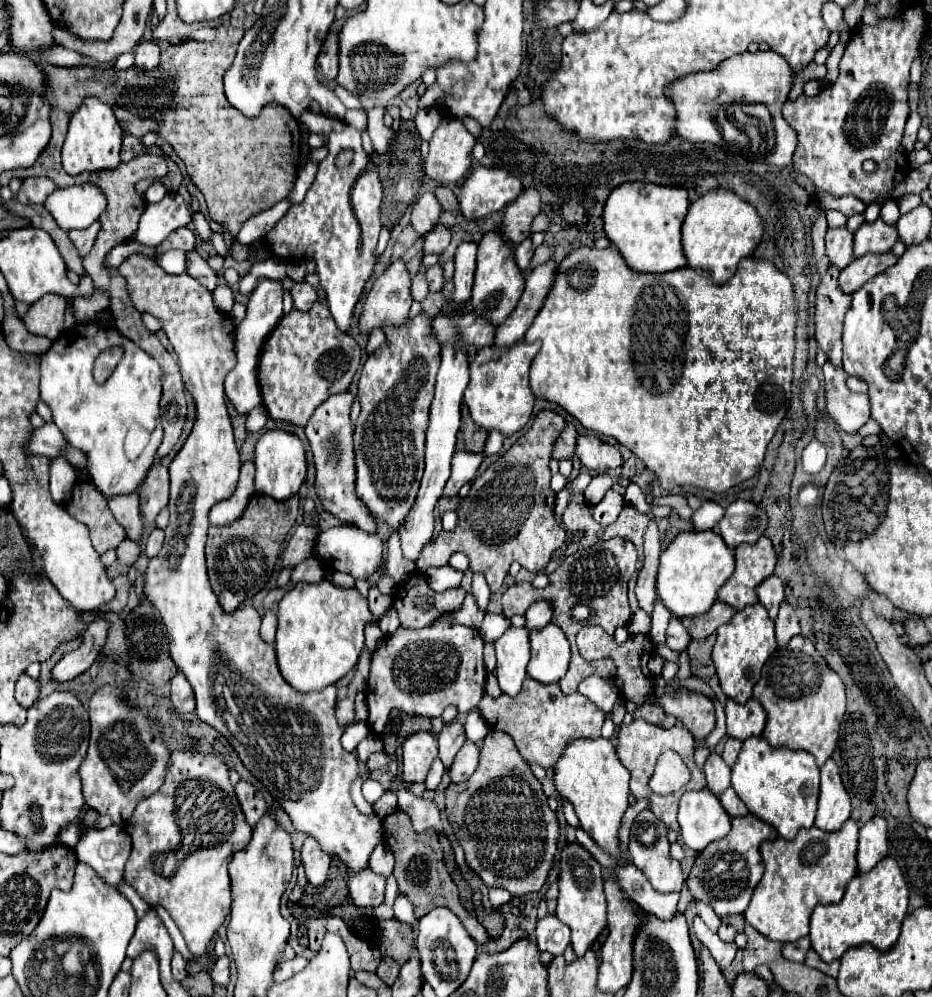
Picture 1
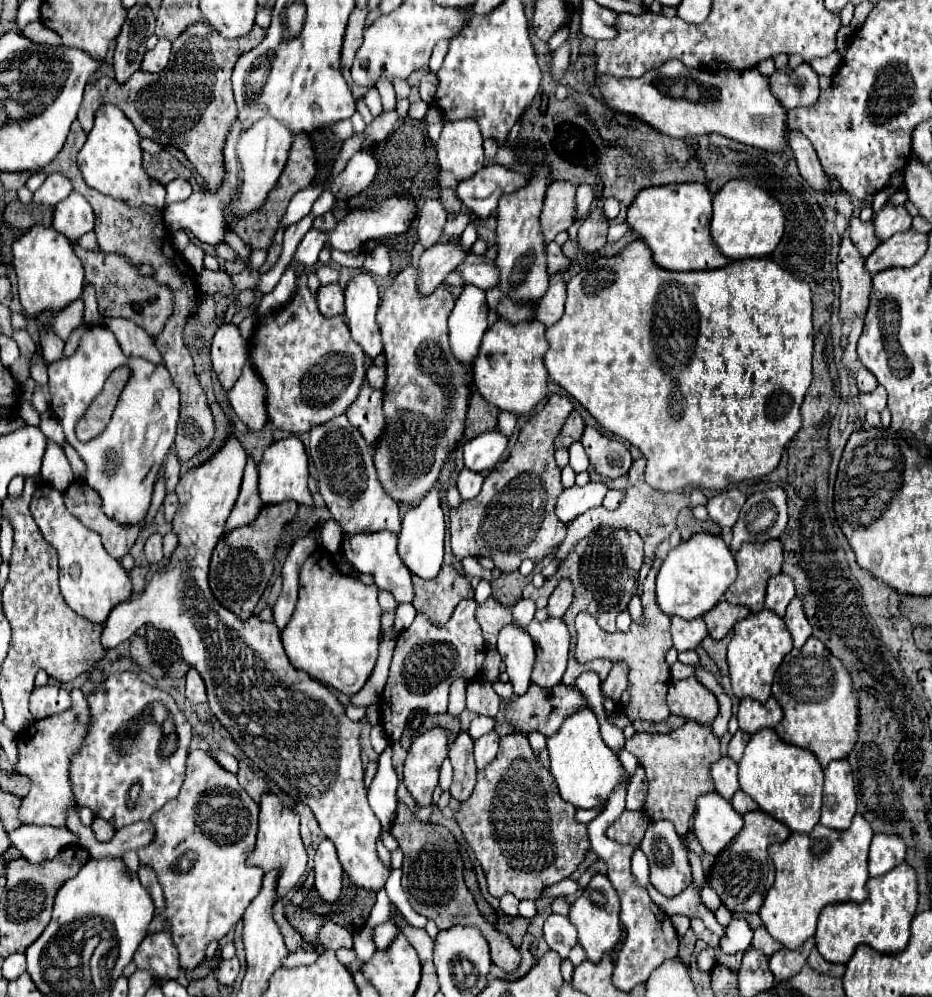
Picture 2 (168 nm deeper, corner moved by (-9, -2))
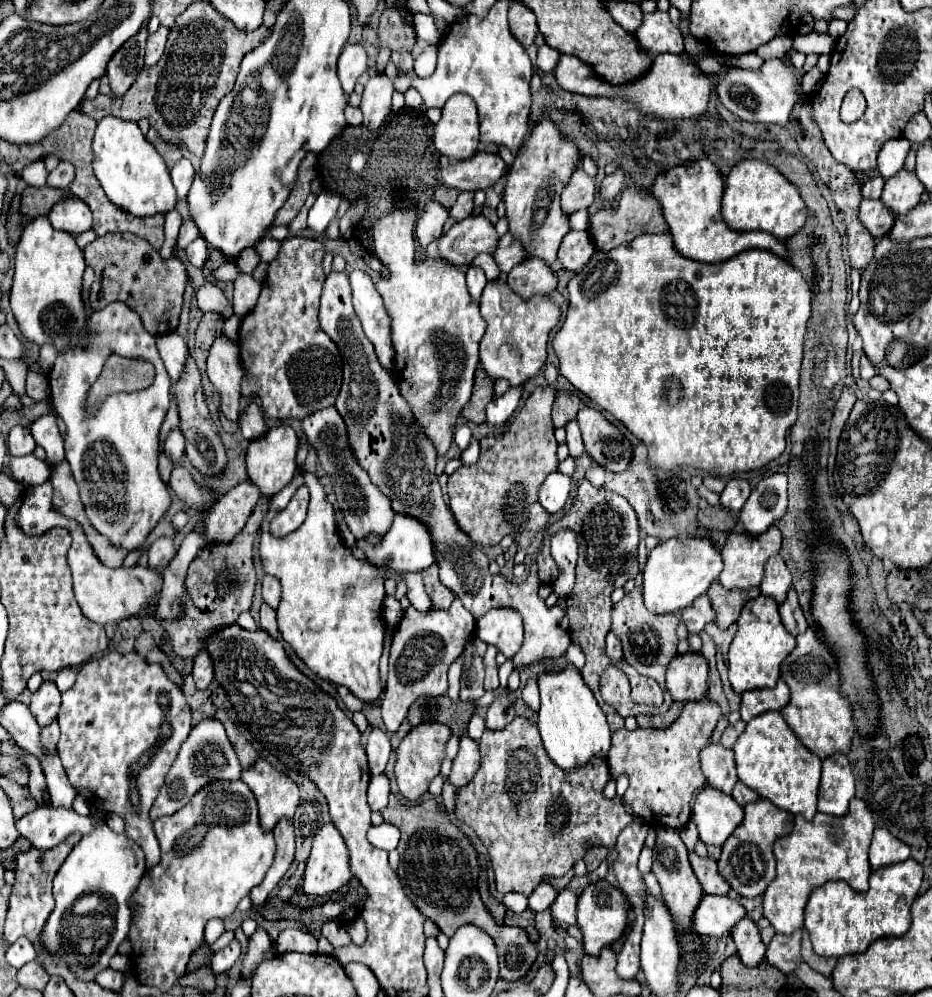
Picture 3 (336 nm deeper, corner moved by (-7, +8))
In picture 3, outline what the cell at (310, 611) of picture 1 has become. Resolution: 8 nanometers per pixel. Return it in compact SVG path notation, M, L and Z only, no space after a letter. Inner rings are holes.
M296 473L292 483L284 487L284 491L272 497L272 509L262 521L260 557L262 557L264 571L268 575L278 577L282 583L282 601L276 609L278 629L282 633L282 639L292 647L292 651L322 679L348 687L356 697L364 699L366 703L374 703L376 699L380 699L378 663L382 655L382 635L384 635L384 621L382 621L382 601L386 597L384 581L380 579L380 573L374 565L360 563L352 555L352 551L344 545L334 525L332 505L326 501L326 493L318 483L316 475ZM302 485L310 489L310 507L308 507L310 511L306 521L294 533L286 537L274 537L270 533L270 521L278 515L280 509L286 507L286 503L292 499L296 489L300 489Z

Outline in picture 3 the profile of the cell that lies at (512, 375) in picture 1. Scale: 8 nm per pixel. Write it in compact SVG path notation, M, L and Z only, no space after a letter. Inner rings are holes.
M490 281L484 289L484 299L480 299L480 313L488 323L480 341L480 365L494 381L506 379L512 387L520 387L544 369L548 335L560 317L560 309L548 297L524 301L506 283Z

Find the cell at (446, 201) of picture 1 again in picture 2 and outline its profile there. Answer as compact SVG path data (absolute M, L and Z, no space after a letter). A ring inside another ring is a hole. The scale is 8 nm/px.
M442 189L442 191L440 191L440 201L442 201L442 205L444 205L444 209L446 209L448 213L458 213L458 211L462 211L462 203L458 201L454 189Z

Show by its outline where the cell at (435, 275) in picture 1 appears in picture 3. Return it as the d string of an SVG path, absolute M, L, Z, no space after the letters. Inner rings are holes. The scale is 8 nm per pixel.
M512 235L500 237L490 255L492 255L494 263L498 265L500 273L510 273L514 265L524 261L524 251L520 251L520 243L516 243L516 239L512 239Z

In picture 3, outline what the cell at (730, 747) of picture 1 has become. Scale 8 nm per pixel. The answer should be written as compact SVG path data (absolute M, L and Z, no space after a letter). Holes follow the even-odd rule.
M738 721L736 725L728 725L728 729L722 735L722 745L730 749L736 743L736 739L744 733L744 729L746 729L746 723L744 721Z

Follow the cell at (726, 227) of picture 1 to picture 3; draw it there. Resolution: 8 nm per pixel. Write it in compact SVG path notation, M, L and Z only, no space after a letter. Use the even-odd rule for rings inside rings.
M746 159L736 163L724 181L722 217L734 231L766 231L784 241L804 225L806 205L798 189L776 167L758 159Z

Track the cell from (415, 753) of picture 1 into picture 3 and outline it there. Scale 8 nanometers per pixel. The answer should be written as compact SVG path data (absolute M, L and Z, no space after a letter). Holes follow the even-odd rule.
M420 723L414 727L396 749L396 781L400 793L408 801L416 801L428 791L430 781L440 773L440 765L444 761L444 745L450 737L450 729L444 723Z

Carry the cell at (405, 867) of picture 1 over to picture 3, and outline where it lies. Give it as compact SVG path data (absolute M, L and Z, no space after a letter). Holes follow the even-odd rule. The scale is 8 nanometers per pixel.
M390 795L390 803L382 811L382 817L386 823L392 823L402 831L402 839L398 845L400 853L398 877L406 895L420 909L420 913L424 917L430 917L448 937L452 937L454 931L464 923L480 927L494 939L498 947L500 977L510 981L524 975L532 965L532 961L536 959L538 949L526 937L524 929L498 925L492 919L492 915L486 911L476 889L478 871L480 871L476 861L476 851L472 843L466 839L466 835L438 807L438 803L434 799L428 799L418 805L404 805L398 801L396 795ZM510 959L520 959L520 961L514 963L514 967L510 967Z

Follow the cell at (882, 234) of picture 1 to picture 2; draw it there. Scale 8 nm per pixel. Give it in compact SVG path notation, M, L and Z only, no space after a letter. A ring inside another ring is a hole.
M886 203L880 213L874 217L874 225L876 225L876 235L880 241L886 241L890 239L894 233L900 233L900 231L906 231L910 229L912 225L912 217L910 213L906 211L904 205L892 205L892 203Z

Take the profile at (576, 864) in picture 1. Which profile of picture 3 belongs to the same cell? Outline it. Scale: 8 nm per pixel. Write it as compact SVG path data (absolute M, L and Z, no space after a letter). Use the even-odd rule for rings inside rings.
M606 879L590 883L582 891L582 895L578 899L578 907L576 907L576 919L578 919L578 927L584 935L584 951L588 955L598 955L604 945L610 945L616 939L620 939L620 935L626 927L626 907L628 907L628 903L626 903L622 891L612 887Z

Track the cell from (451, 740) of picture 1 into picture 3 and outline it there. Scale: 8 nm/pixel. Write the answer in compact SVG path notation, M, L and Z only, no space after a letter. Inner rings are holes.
M468 735L460 737L460 749L456 759L452 761L452 773L448 777L448 781L454 787L464 787L466 783L470 783L476 775L480 767L480 751L478 751L478 743L474 739L470 739Z

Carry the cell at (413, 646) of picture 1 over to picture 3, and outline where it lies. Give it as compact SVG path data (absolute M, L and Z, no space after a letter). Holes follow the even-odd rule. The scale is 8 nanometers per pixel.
M454 599L446 611L430 609L426 613L416 607L408 607L396 625L394 641L390 649L390 671L386 695L382 699L382 719L388 731L396 731L404 721L408 707L418 697L440 697L448 691L446 671L452 661L462 653L464 643L474 635L476 619L466 611L460 599Z

